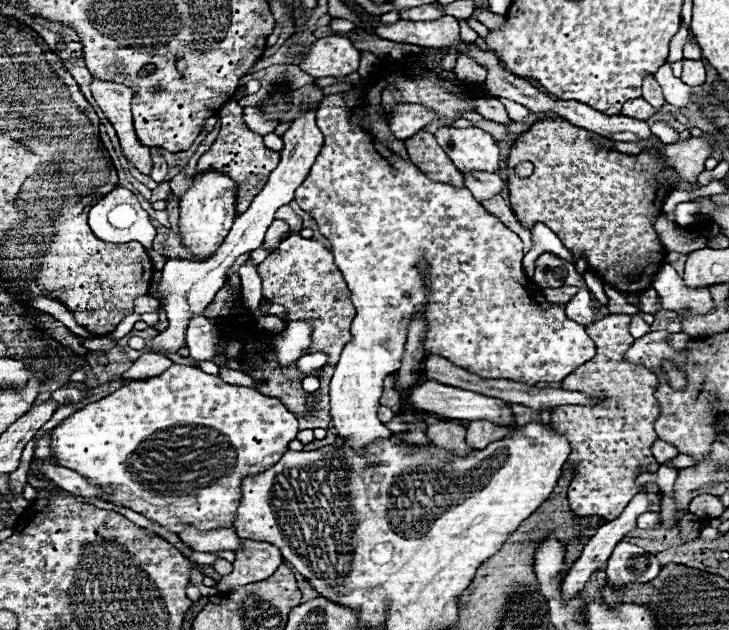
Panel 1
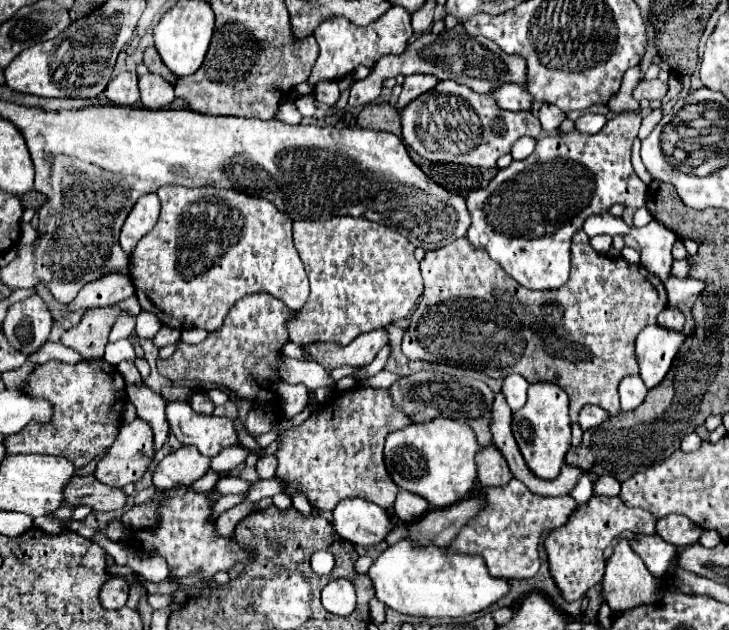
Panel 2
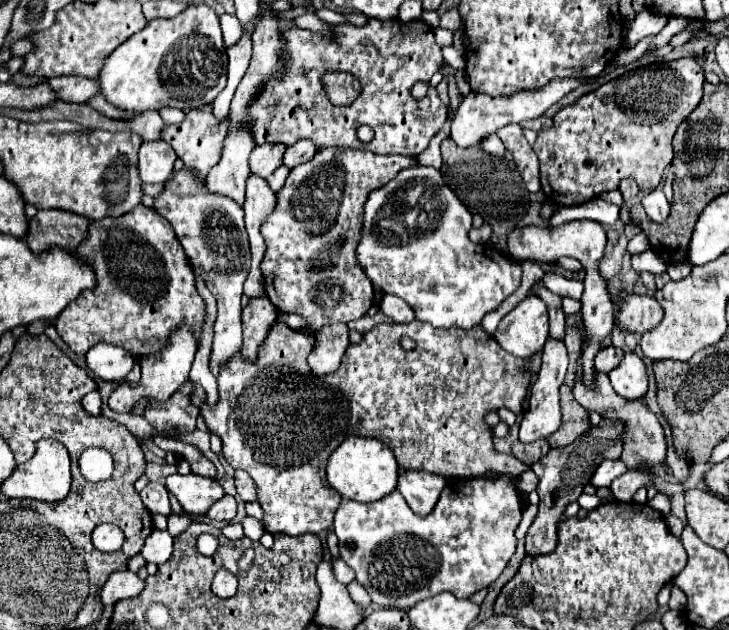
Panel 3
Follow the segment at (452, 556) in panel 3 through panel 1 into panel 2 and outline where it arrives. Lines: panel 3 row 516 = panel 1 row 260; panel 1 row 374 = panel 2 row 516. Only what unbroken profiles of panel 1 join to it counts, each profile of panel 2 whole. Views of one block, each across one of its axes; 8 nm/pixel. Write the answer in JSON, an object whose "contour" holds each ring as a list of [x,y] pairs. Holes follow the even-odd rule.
{"contour":[[[512,478],[510,484],[502,488],[482,488],[488,498],[486,508],[470,524],[466,524],[460,534],[452,540],[450,548],[462,554],[480,554],[486,560],[488,570],[496,578],[532,578],[538,568],[538,544],[544,530],[556,530],[566,524],[570,512],[576,508],[572,496],[544,498],[532,494],[520,480]],[[362,498],[342,500],[332,514],[336,534],[356,546],[372,546],[382,542],[390,528],[388,512]]]}

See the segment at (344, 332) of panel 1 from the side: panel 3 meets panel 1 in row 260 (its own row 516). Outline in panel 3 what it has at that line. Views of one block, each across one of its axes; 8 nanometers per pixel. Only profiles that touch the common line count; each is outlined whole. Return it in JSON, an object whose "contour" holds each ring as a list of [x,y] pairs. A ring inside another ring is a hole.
{"contour":[[[276,320],[272,324],[272,328],[268,330],[268,336],[262,344],[262,348],[258,350],[258,356],[256,356],[256,362],[248,362],[240,352],[236,352],[232,356],[232,360],[228,360],[226,364],[220,366],[220,374],[218,374],[218,402],[216,406],[210,406],[210,404],[202,404],[200,406],[200,416],[204,418],[206,422],[206,428],[208,432],[220,436],[220,440],[224,440],[224,458],[226,462],[232,466],[232,468],[242,468],[246,470],[252,480],[254,480],[254,486],[258,490],[258,498],[256,502],[262,506],[262,512],[264,512],[264,530],[270,532],[270,534],[290,534],[290,536],[300,536],[300,534],[306,534],[306,532],[322,532],[322,530],[328,530],[332,526],[332,520],[334,520],[334,514],[340,506],[340,496],[336,494],[336,490],[332,486],[328,486],[328,480],[326,480],[326,462],[330,458],[330,454],[338,448],[338,444],[342,444],[342,440],[346,440],[348,436],[370,436],[370,438],[376,438],[384,444],[388,444],[392,448],[392,452],[396,454],[396,460],[400,464],[400,468],[404,470],[422,470],[422,472],[432,472],[432,474],[438,474],[438,476],[444,476],[444,478],[478,478],[478,476],[484,476],[486,472],[508,472],[508,474],[522,474],[526,470],[530,470],[528,464],[520,462],[516,456],[512,454],[502,454],[498,450],[494,450],[494,444],[492,444],[492,436],[490,436],[490,430],[488,430],[488,424],[484,422],[484,416],[490,412],[490,410],[498,410],[501,407],[507,407],[512,410],[516,415],[520,415],[522,412],[522,402],[524,402],[524,396],[528,392],[528,386],[530,386],[530,378],[538,372],[540,368],[540,358],[542,354],[538,352],[538,356],[532,356],[532,360],[520,360],[516,356],[510,356],[508,352],[504,352],[500,348],[500,344],[496,344],[496,340],[486,334],[482,330],[482,326],[476,326],[472,330],[460,330],[460,328],[432,328],[430,324],[424,324],[424,322],[408,322],[408,324],[378,324],[374,326],[369,332],[363,335],[363,340],[356,344],[350,343],[342,362],[332,374],[328,376],[328,382],[324,378],[318,378],[310,372],[310,366],[308,366],[308,354],[310,354],[310,348],[314,344],[314,338],[310,336],[310,332],[300,332],[300,330],[292,330],[288,324]],[[408,336],[416,342],[414,350],[412,352],[406,352],[402,350],[400,346],[400,340]]]}

